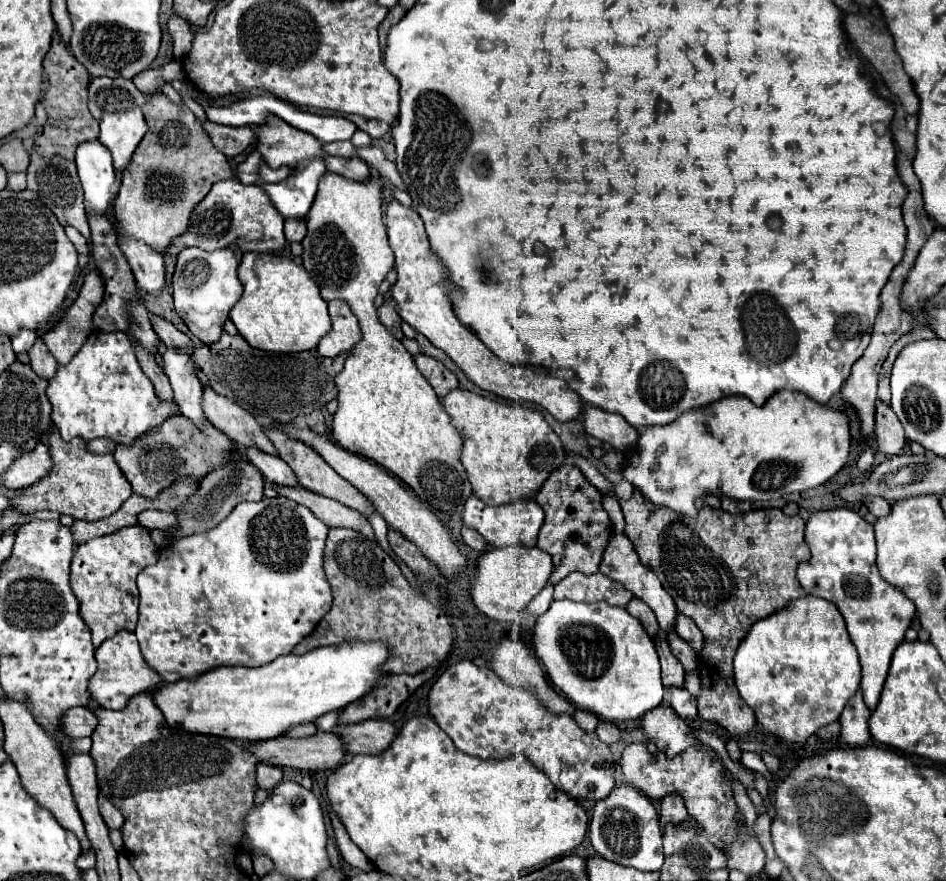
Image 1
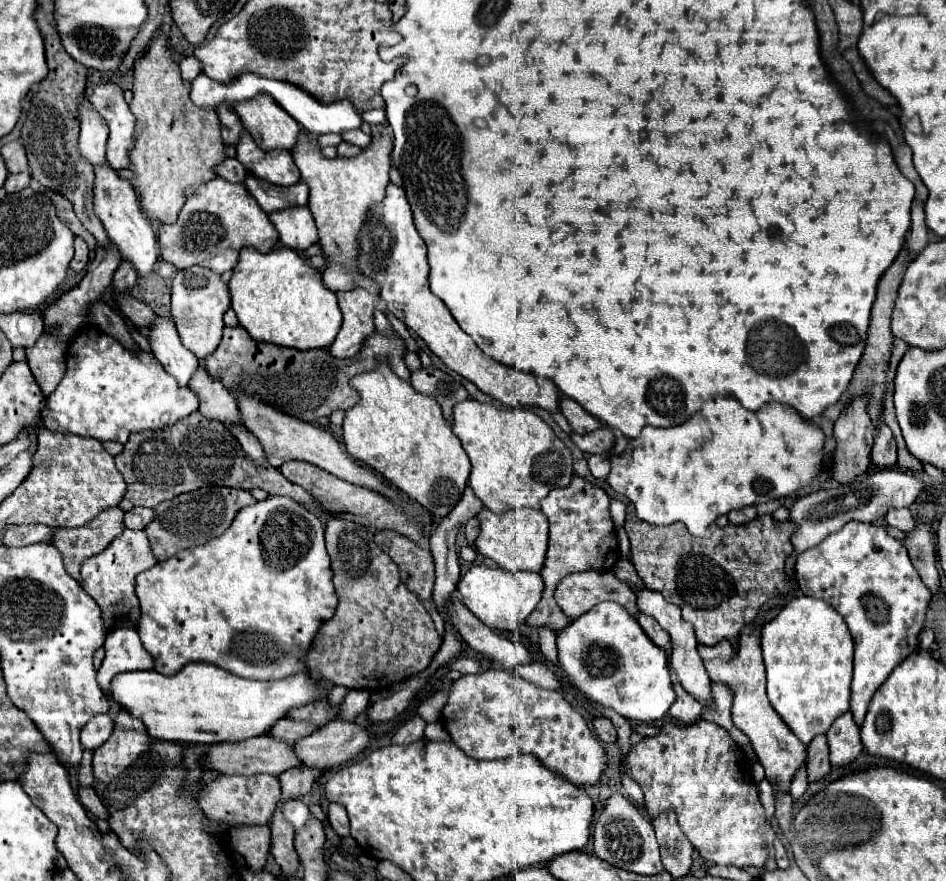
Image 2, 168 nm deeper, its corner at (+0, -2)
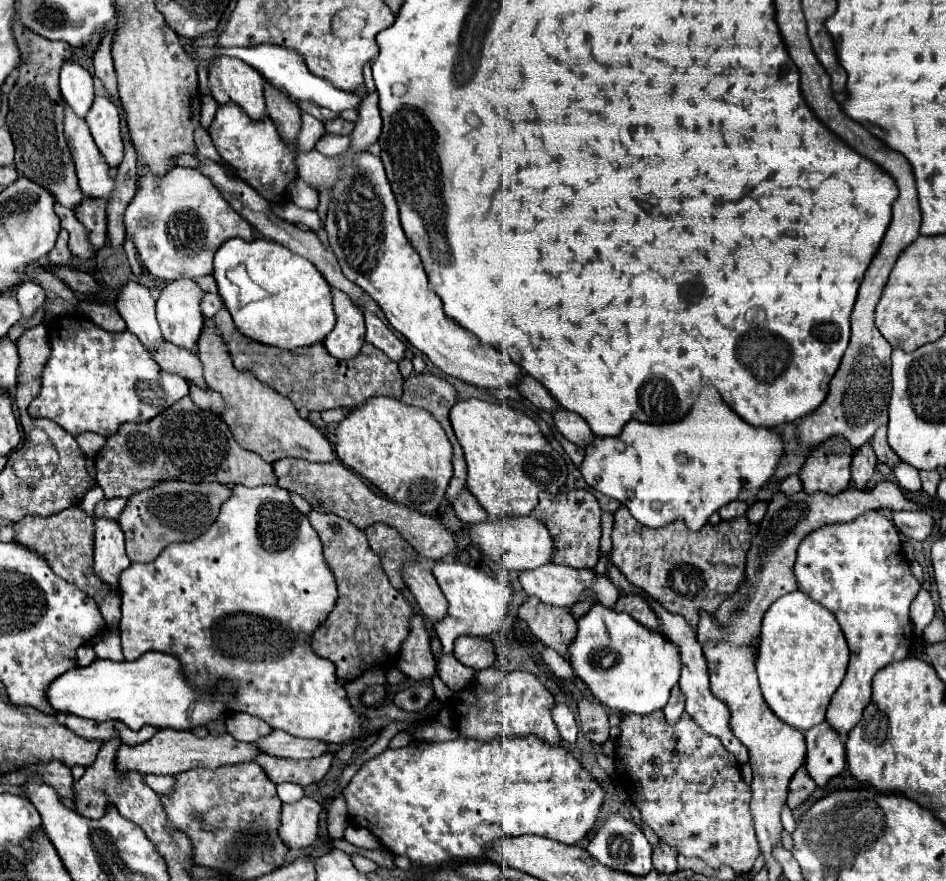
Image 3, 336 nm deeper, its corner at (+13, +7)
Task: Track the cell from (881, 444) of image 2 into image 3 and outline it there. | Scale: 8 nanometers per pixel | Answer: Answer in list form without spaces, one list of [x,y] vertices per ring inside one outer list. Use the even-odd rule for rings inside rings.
[[[866,442],[864,446],[860,446],[854,452],[854,460],[852,460],[852,482],[854,482],[854,486],[866,488],[866,484],[872,478],[876,466],[878,466],[876,452],[872,450],[872,444]]]

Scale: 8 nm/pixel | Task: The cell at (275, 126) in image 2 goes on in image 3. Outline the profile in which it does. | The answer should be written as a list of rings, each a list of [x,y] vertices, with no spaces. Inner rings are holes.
[[[220,58],[208,70],[208,84],[212,98],[222,104],[240,106],[252,120],[268,118],[266,100],[264,100],[264,78],[244,66],[236,58]]]

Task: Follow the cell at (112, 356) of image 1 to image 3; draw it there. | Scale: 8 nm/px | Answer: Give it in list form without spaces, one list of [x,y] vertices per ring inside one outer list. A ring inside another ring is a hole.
[[[60,316],[50,320],[52,356],[42,372],[42,390],[30,402],[32,418],[48,418],[70,434],[96,432],[112,436],[124,422],[146,422],[188,394],[182,376],[160,370],[148,348],[126,332],[106,332],[88,318]]]

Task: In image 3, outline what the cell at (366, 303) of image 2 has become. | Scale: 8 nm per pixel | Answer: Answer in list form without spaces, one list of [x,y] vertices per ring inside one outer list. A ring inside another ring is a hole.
[[[332,288],[336,326],[324,338],[326,350],[336,358],[354,358],[364,344],[364,312],[346,292]]]

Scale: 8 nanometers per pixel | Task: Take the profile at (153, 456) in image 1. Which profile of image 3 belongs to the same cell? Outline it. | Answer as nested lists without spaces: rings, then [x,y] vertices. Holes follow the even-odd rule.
[[[190,396],[166,408],[156,418],[142,424],[122,424],[114,436],[108,438],[106,446],[96,454],[96,482],[104,490],[106,498],[130,498],[142,490],[148,490],[164,480],[184,480],[184,482],[220,482],[220,484],[244,484],[244,486],[260,486],[260,484],[276,484],[278,478],[272,470],[272,464],[264,462],[258,454],[244,450],[234,436],[230,434],[224,420],[212,412],[200,410]]]

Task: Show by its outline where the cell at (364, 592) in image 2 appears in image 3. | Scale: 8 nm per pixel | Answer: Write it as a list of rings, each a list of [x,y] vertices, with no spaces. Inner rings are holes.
[[[316,510],[308,518],[322,540],[324,560],[338,584],[336,606],[312,636],[314,654],[330,660],[336,666],[336,676],[344,682],[356,680],[372,668],[392,668],[410,634],[410,620],[414,616],[410,600],[388,582],[378,554],[368,546],[360,528],[336,514]]]

